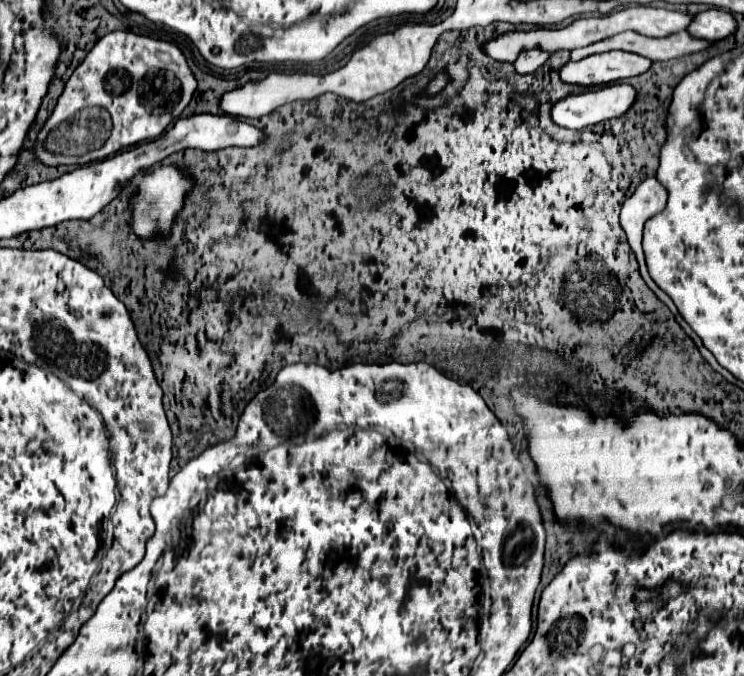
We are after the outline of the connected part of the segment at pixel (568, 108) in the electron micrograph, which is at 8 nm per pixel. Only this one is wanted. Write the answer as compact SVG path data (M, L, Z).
M629 84L599 86L589 92L569 94L557 100L549 114L551 120L563 128L587 128L627 112L635 102L635 88Z

